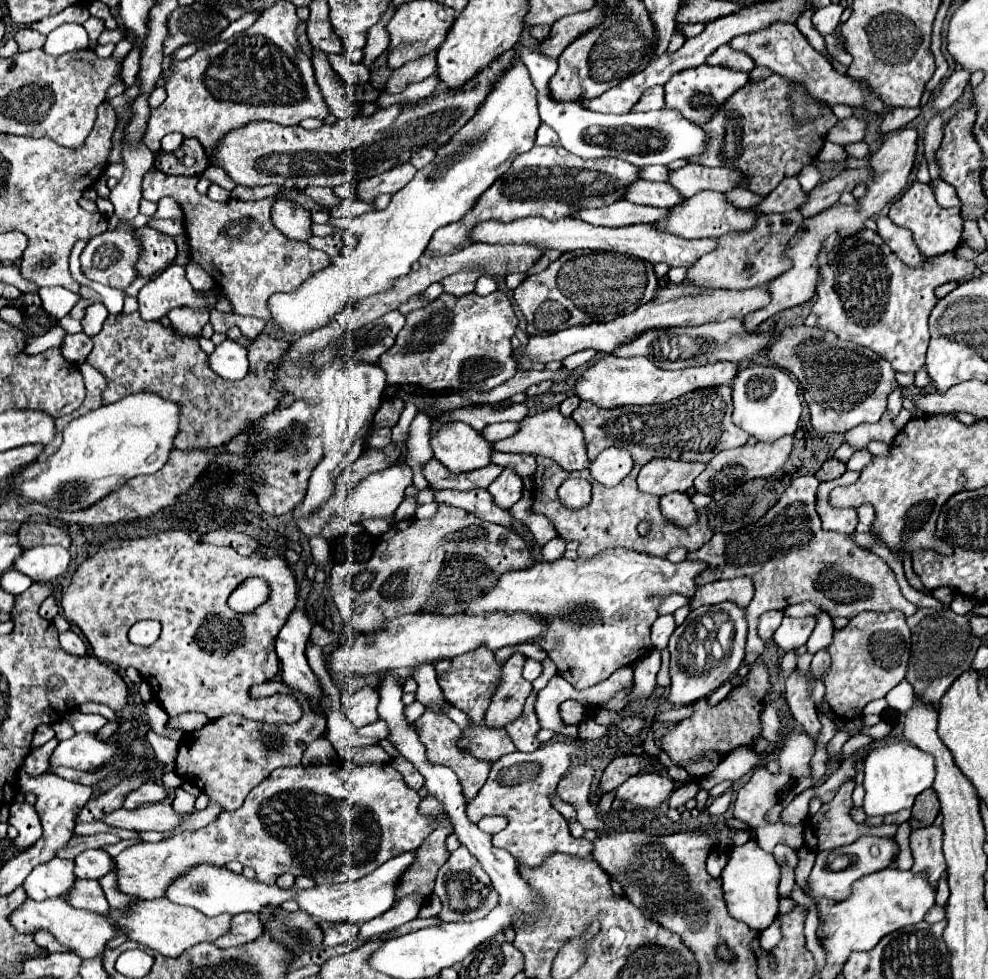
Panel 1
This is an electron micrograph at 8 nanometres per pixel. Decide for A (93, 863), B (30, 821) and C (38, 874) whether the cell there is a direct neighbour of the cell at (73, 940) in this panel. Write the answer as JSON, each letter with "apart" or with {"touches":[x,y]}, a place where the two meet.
{"A":"apart","B":"apart","C":{"touches":[44,899]}}

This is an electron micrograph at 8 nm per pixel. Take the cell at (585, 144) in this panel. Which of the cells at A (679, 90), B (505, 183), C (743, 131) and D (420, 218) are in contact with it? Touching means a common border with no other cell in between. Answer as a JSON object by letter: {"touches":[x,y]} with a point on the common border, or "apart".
{"A":{"touches":[682,115]},"B":{"touches":[598,157]},"C":{"touches":[705,144]},"D":{"touches":[534,88]}}

